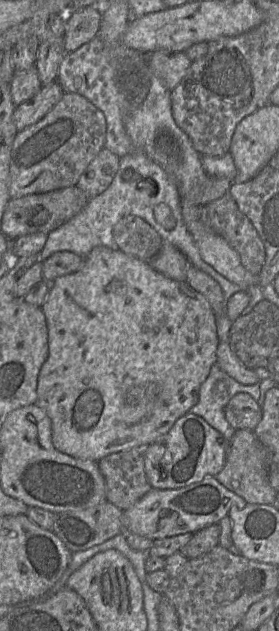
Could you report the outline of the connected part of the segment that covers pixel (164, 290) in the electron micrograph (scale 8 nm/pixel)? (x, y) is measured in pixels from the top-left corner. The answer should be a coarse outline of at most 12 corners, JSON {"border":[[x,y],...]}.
{"border":[[97,246],[50,283],[37,402],[99,462],[216,363],[207,299]]}

